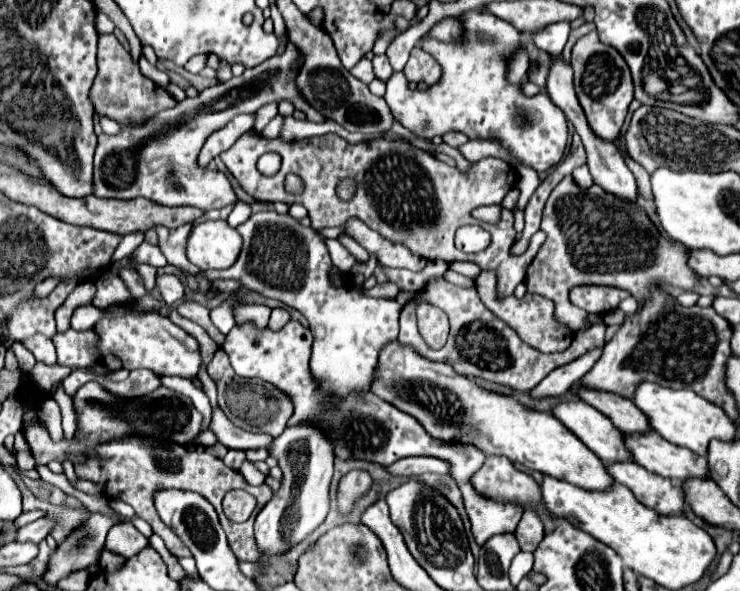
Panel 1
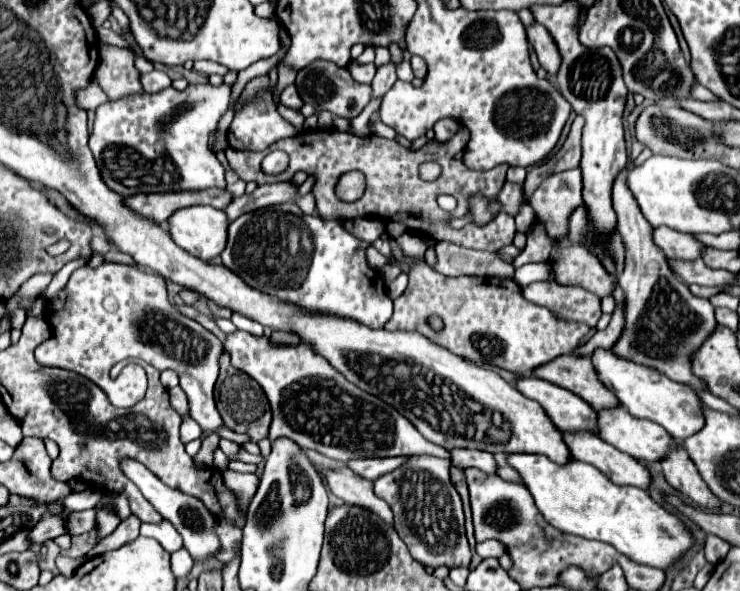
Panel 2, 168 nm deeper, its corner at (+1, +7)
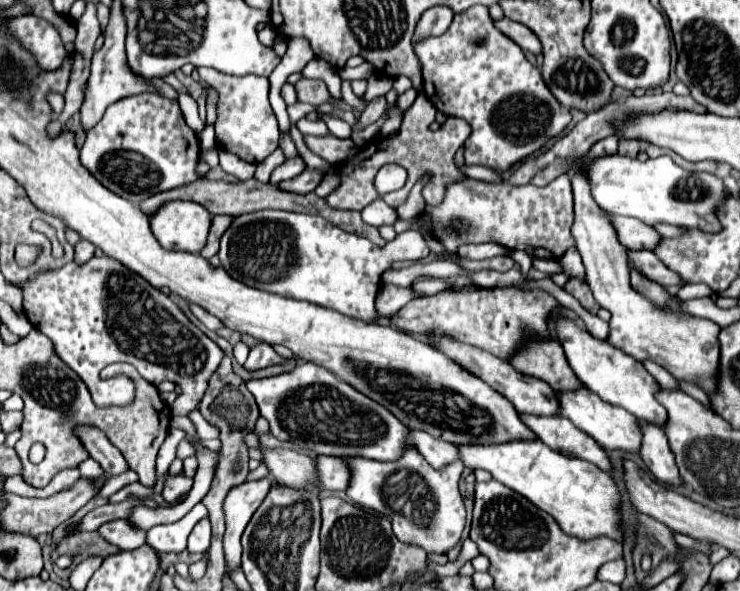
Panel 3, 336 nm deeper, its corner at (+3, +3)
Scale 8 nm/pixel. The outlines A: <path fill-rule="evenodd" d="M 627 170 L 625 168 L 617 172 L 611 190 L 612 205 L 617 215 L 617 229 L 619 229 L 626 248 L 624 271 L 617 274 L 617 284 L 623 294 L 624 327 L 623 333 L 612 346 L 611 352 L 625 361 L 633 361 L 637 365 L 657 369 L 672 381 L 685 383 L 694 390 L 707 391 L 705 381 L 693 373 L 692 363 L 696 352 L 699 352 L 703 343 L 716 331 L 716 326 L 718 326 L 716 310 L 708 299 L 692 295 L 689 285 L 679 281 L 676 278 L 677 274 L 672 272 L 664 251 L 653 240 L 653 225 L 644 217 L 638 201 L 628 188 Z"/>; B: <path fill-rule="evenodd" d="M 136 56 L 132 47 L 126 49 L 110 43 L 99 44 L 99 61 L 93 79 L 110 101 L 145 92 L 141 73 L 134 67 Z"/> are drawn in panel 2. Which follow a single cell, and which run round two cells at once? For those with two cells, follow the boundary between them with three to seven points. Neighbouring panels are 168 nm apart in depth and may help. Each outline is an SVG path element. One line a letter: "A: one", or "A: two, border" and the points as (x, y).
A: one
B: one

